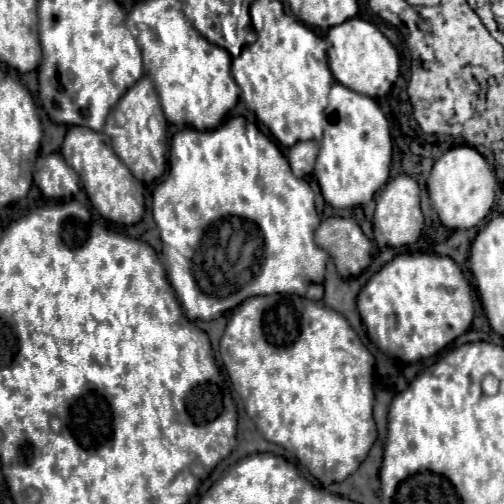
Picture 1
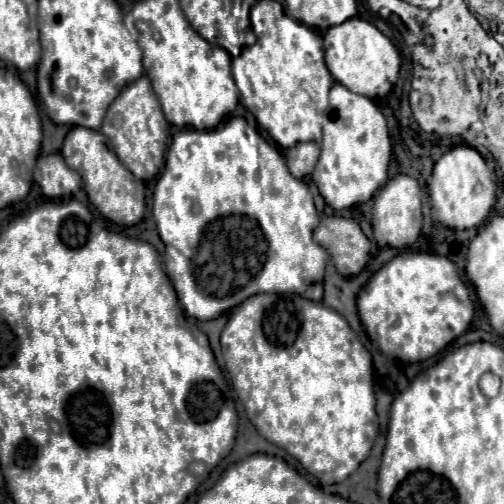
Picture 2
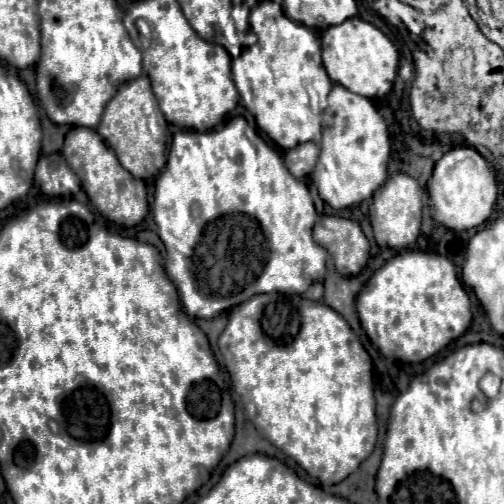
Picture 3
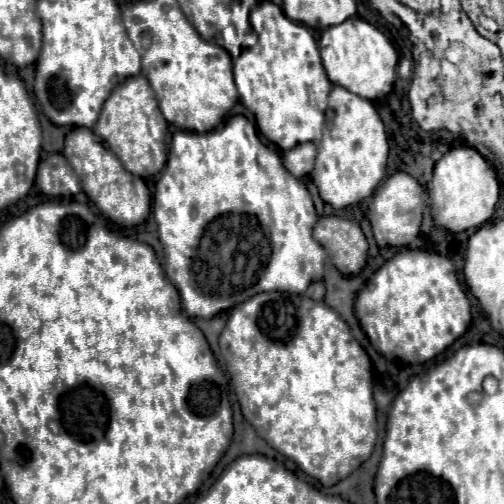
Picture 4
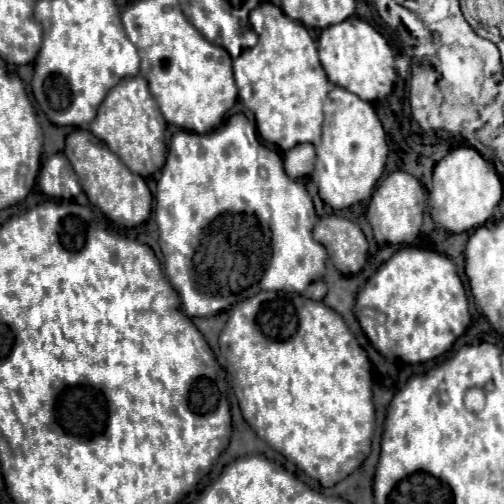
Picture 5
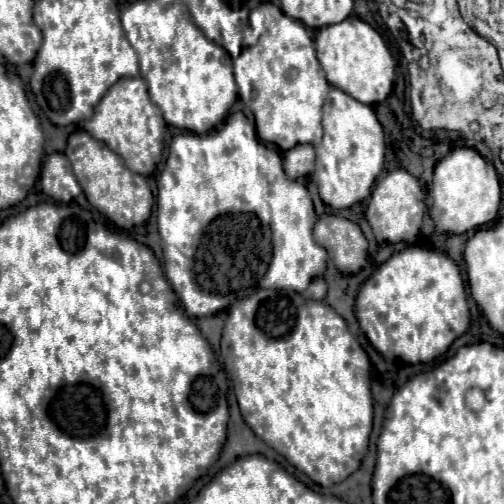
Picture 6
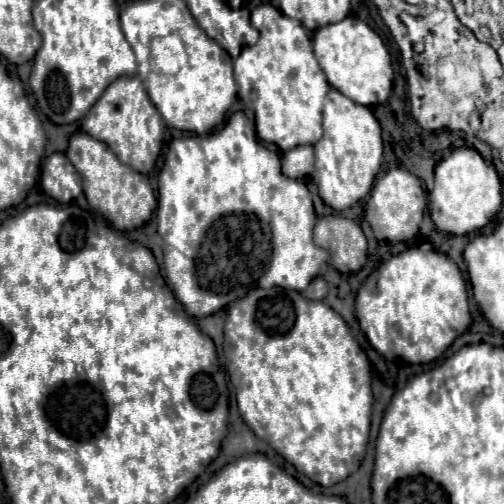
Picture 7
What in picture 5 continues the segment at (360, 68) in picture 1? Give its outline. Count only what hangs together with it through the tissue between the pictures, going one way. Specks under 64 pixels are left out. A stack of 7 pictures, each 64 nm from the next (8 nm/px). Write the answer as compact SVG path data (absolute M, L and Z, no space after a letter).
M350 16L340 24L328 26L320 34L318 52L320 52L320 62L326 70L326 76L332 84L342 86L348 92L368 102L384 100L392 92L392 86L396 80L394 52L386 42L386 38L380 32L376 32L366 20L358 16Z

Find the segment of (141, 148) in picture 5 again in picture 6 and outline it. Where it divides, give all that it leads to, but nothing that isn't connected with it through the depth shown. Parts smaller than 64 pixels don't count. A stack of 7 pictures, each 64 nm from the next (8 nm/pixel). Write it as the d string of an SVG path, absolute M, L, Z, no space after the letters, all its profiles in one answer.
M120 78L94 108L94 116L84 124L84 130L116 152L124 164L142 176L150 176L162 160L164 120L158 106L148 96L146 82L136 78Z

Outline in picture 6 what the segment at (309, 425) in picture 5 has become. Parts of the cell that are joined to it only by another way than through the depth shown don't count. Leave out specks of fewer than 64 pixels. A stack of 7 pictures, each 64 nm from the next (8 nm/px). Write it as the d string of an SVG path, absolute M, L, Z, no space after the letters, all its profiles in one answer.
M258 290L228 308L222 330L222 356L234 384L242 418L254 434L320 486L346 480L362 464L374 420L370 360L350 334L344 318L326 302L306 300L298 292Z

